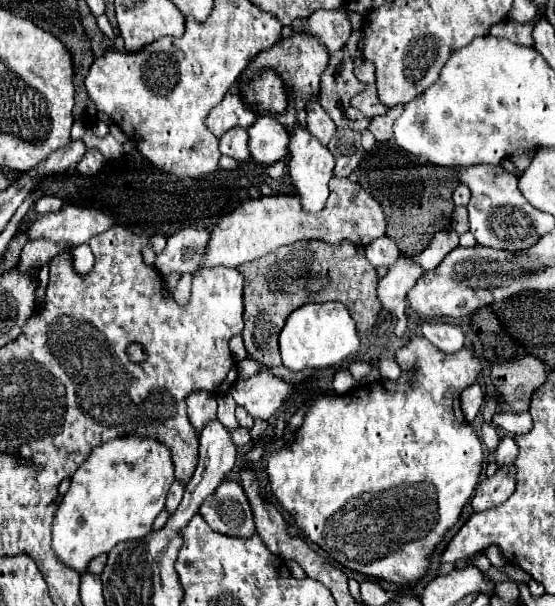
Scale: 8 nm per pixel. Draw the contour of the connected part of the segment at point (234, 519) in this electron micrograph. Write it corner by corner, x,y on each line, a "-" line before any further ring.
222,482
198,512
216,532
226,536
250,538
256,534
254,514
240,482

